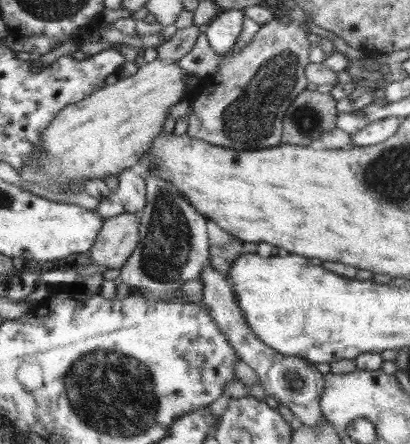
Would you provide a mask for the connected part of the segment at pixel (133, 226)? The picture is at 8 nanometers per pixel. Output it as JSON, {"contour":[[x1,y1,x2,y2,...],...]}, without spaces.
{"contour":[[135,213,104,220,101,231,89,250,93,263,107,268,121,268,125,265,139,245,140,224,141,215]]}

